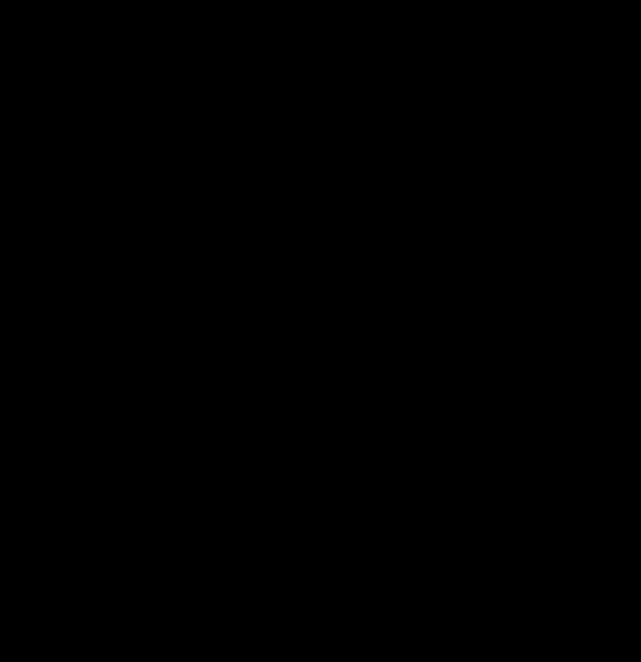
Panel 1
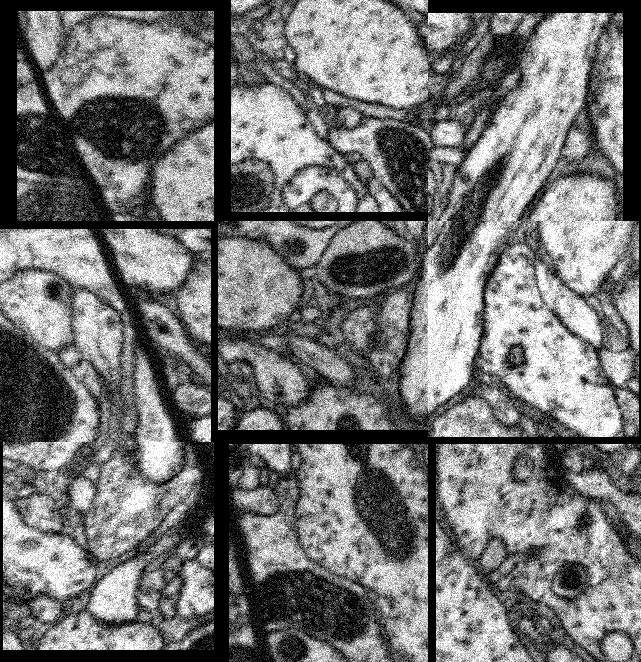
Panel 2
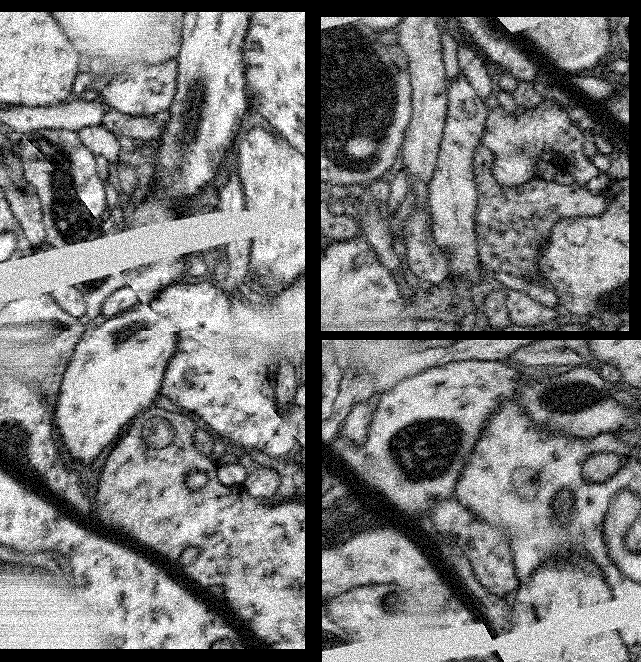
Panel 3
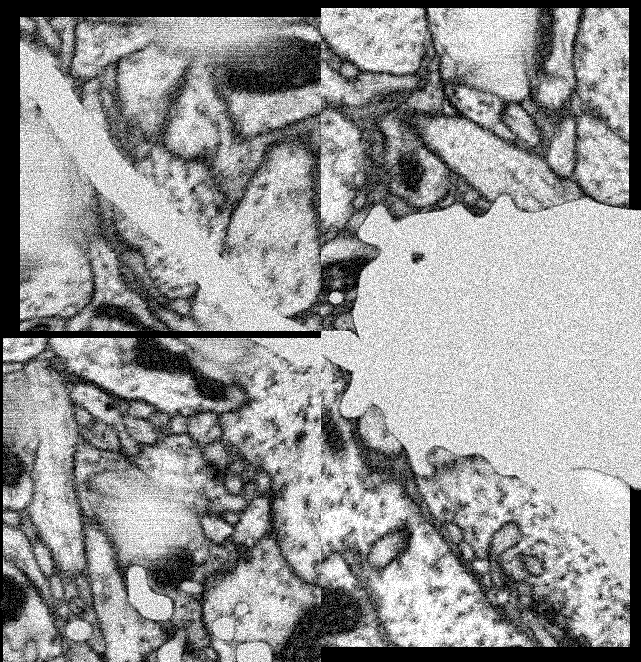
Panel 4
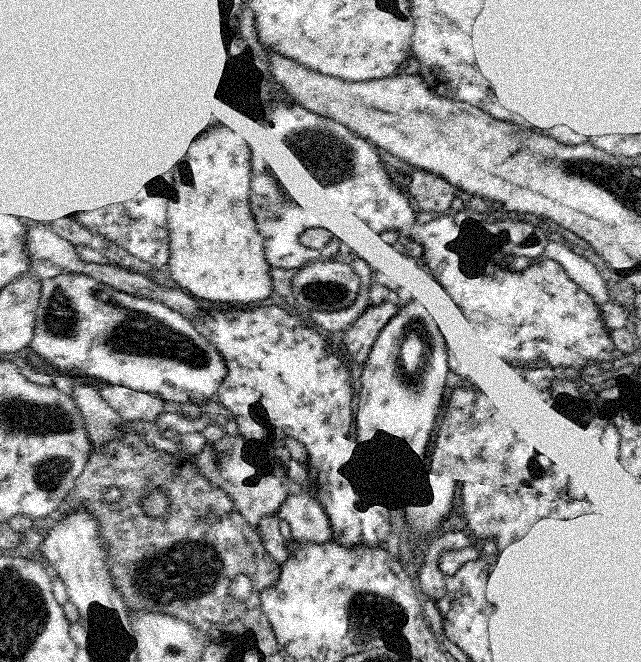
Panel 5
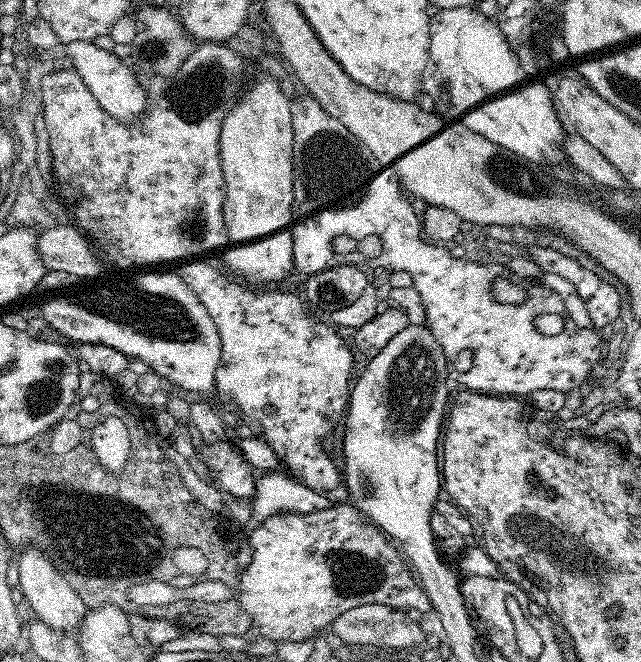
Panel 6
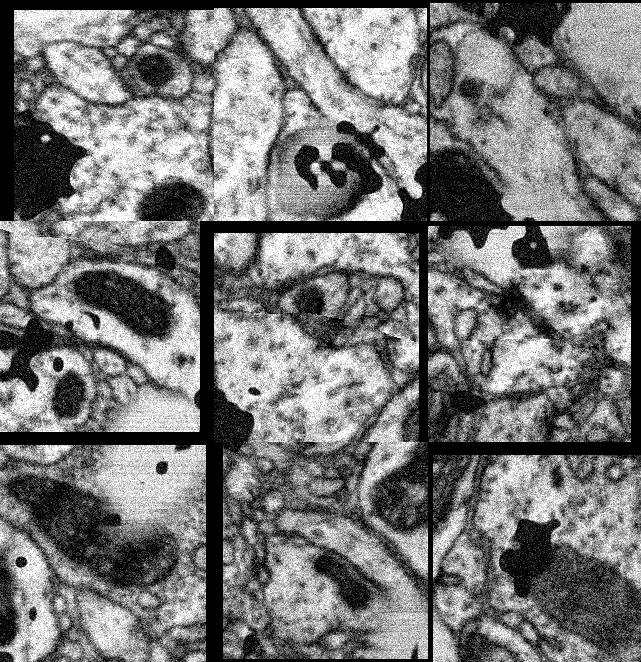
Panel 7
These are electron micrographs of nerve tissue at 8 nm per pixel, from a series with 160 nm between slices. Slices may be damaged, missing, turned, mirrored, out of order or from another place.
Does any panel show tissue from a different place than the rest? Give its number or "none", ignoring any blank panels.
none

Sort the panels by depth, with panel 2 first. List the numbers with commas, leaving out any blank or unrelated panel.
2, 3, 4, 5, 6, 7

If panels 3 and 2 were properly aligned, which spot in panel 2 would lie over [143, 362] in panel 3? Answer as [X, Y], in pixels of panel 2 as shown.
[451, 338]

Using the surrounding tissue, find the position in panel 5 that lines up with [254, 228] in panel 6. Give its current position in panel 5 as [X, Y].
[195, 218]

